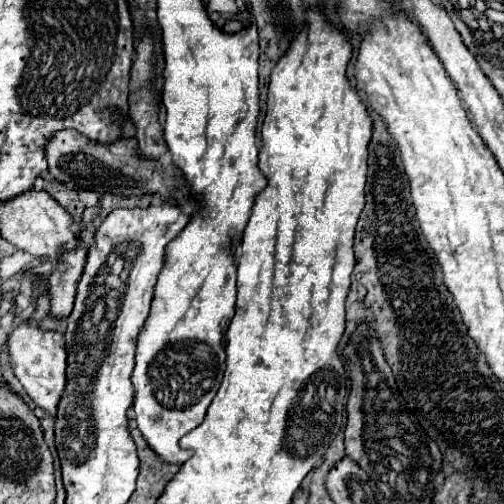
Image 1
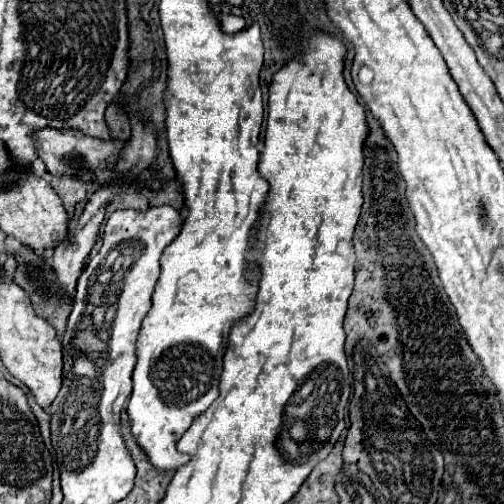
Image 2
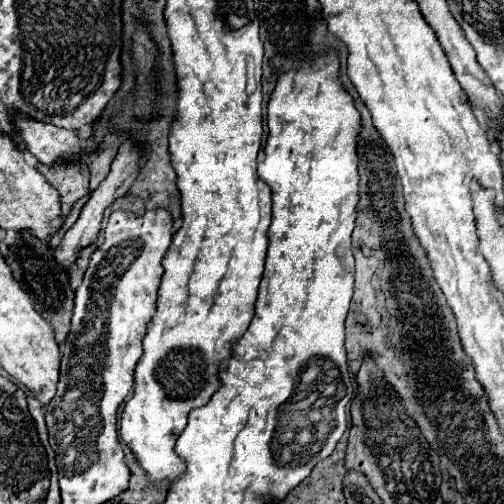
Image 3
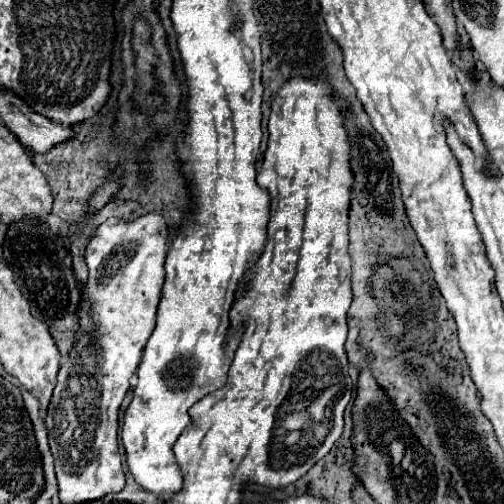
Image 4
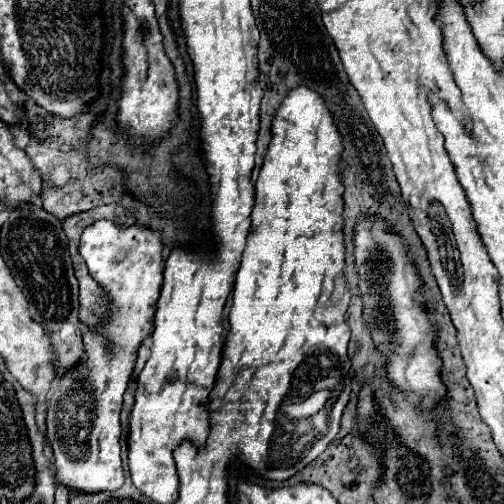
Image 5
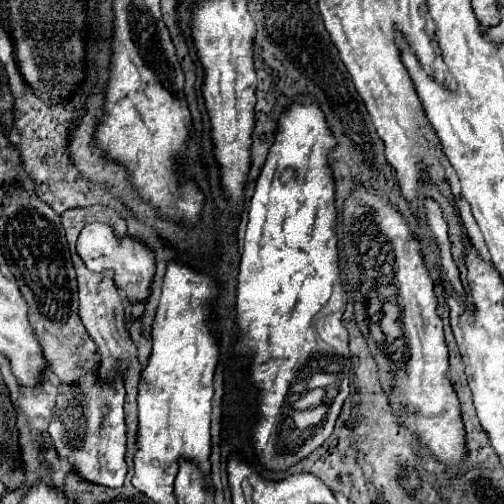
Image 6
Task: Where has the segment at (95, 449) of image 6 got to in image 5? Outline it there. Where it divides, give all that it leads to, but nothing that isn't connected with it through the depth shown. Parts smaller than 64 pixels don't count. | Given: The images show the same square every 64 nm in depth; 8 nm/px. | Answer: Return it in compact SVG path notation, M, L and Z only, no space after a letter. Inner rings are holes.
M98 220L84 228L80 236L80 256L84 258L90 274L114 302L112 314L106 316L104 328L92 332L84 330L86 360L60 378L60 388L50 394L46 410L48 440L54 450L58 480L68 490L100 492L118 490L124 484L124 468L120 458L120 412L122 396L130 374L134 370L137 351L144 336L152 330L154 306L160 296L162 270L160 234L138 224L130 228L118 228L110 220ZM104 340L112 342L112 350L104 348Z

